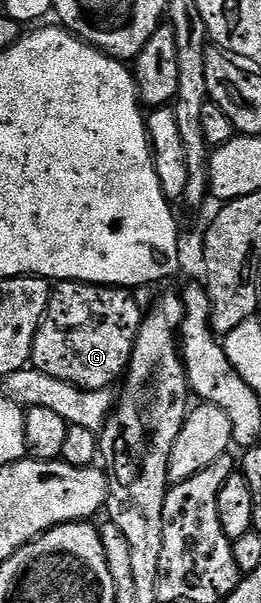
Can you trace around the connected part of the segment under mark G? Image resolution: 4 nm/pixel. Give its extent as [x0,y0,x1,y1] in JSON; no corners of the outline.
[31,281,142,391]

